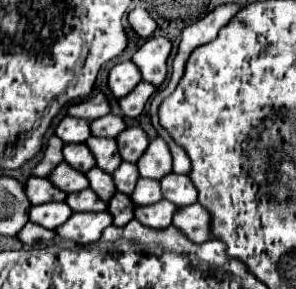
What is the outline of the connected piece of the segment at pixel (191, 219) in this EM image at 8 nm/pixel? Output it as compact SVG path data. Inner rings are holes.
M199 202L187 208L179 208L179 212L173 218L173 224L179 226L181 232L193 242L213 240L213 234L209 234L209 212L203 210Z

